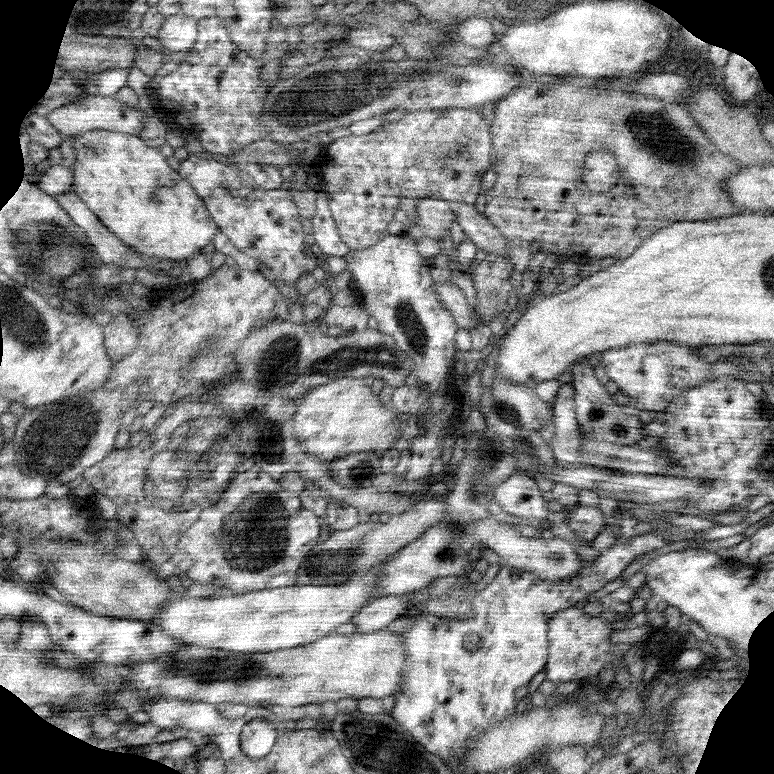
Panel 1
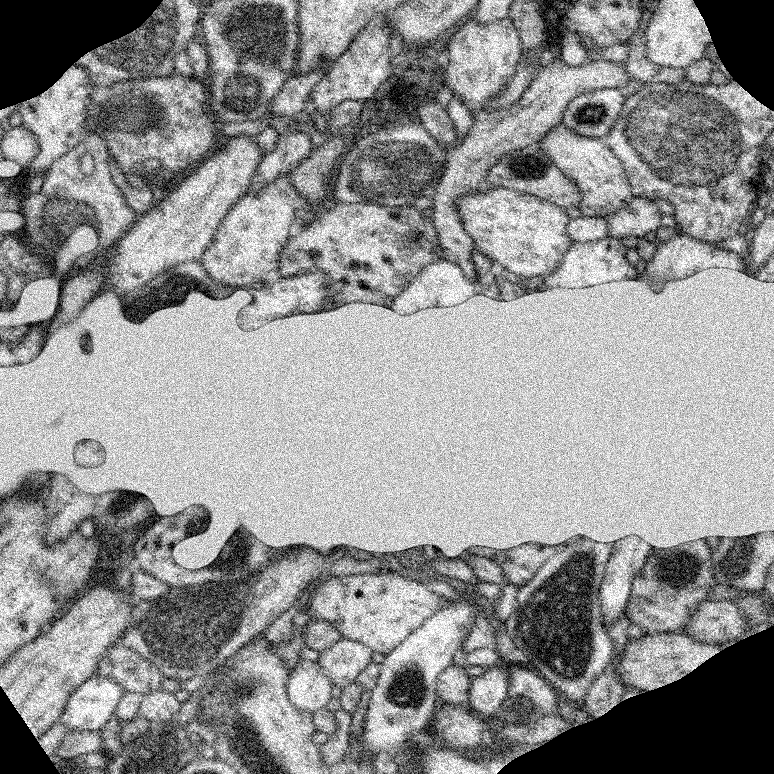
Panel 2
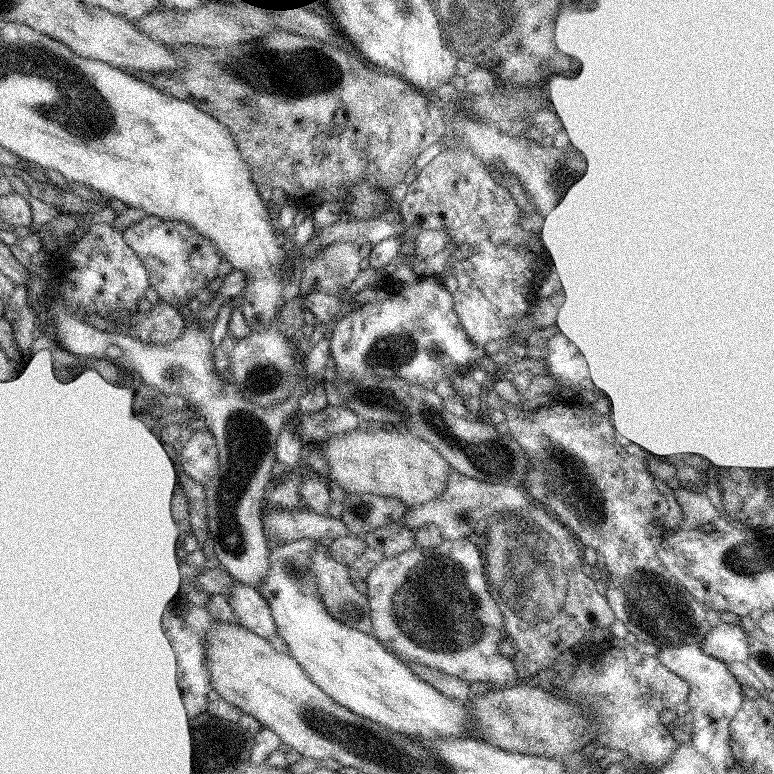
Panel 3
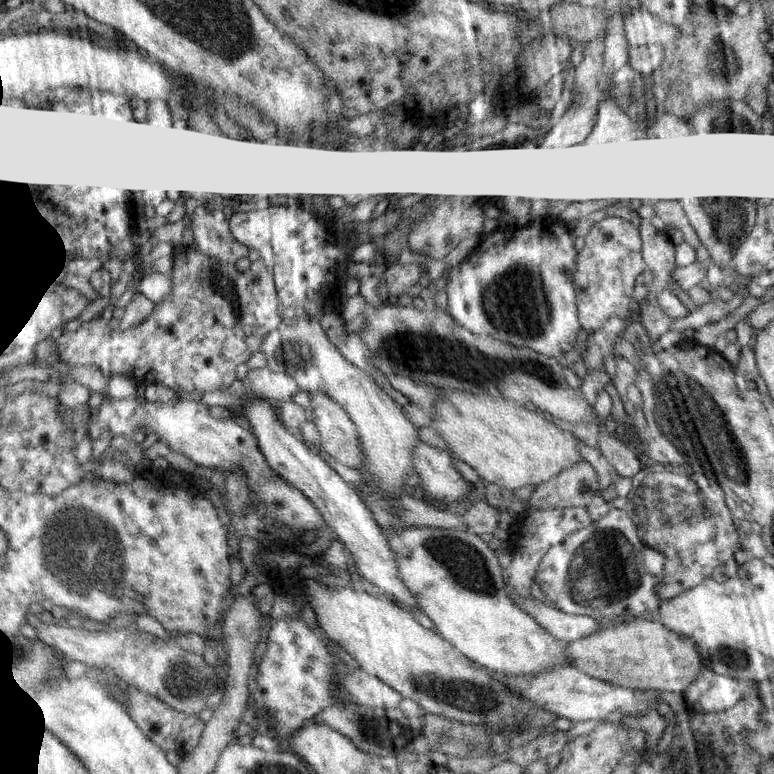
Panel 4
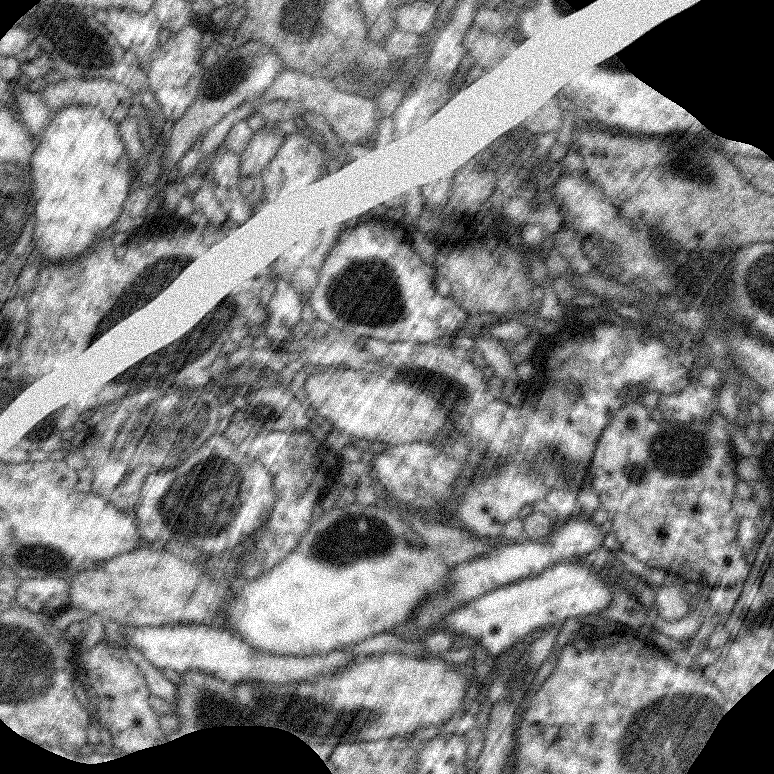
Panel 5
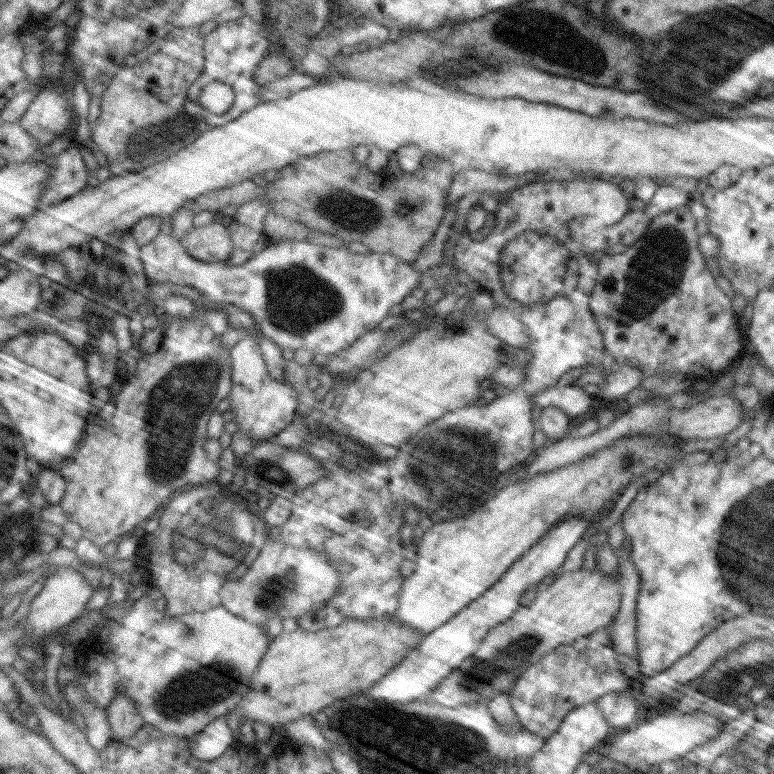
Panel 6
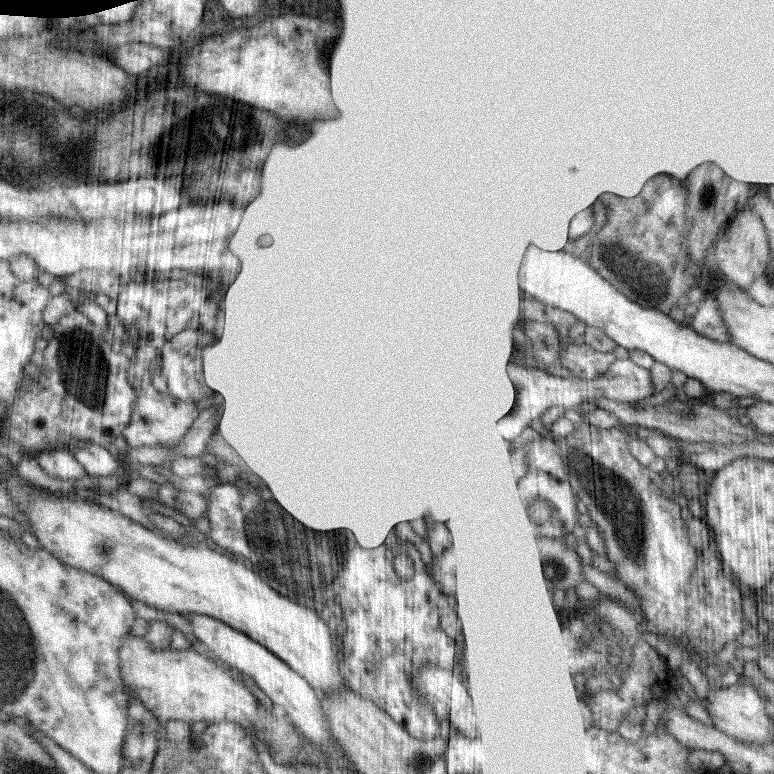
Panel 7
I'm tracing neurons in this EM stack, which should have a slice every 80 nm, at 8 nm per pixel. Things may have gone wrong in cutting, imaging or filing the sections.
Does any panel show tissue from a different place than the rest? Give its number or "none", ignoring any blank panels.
2

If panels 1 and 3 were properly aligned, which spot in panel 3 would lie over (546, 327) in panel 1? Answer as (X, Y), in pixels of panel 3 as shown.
(269, 270)

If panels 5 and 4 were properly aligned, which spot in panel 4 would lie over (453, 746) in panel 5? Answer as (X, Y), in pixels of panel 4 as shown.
(287, 637)

